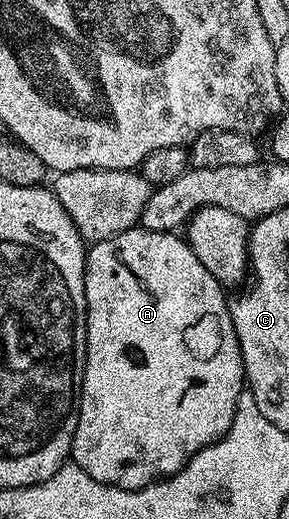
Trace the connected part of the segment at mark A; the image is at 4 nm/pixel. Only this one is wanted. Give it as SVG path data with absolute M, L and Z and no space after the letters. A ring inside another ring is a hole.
M138 225L107 241L92 244L85 257L85 372L73 438L72 462L77 463L79 469L87 473L87 477L95 477L95 481L103 485L128 491L139 491L150 483L182 471L192 455L219 442L227 433L227 429L231 429L237 402L247 387L243 359L244 355L239 349L239 341L235 337L231 321L226 288L203 267L180 234L173 231L146 231Z

